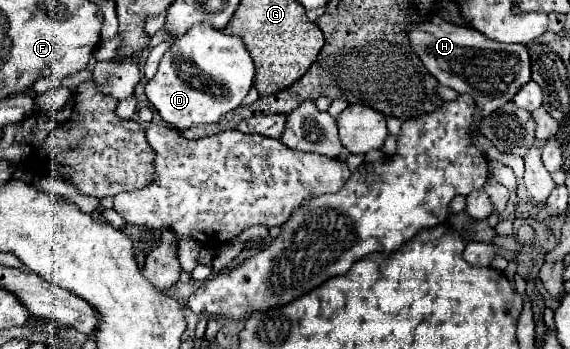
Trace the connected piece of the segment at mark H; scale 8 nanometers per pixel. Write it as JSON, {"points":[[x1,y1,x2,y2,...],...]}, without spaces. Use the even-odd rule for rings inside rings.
{"points":[[433,16,433,20,425,20,421,24,413,24,413,28,409,28,409,44,439,84,475,98,483,112,481,118,487,118,491,112,509,102,531,78,531,60,523,44,495,42,473,28,445,22,439,16]]}

